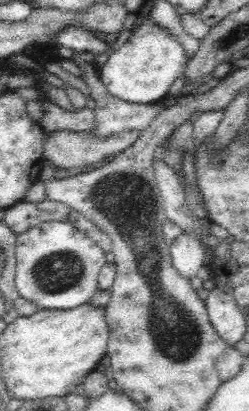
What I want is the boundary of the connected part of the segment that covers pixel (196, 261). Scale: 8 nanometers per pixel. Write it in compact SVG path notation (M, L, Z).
M181 233L171 245L169 245L172 268L184 279L191 280L196 277L203 267L204 248L197 237Z

